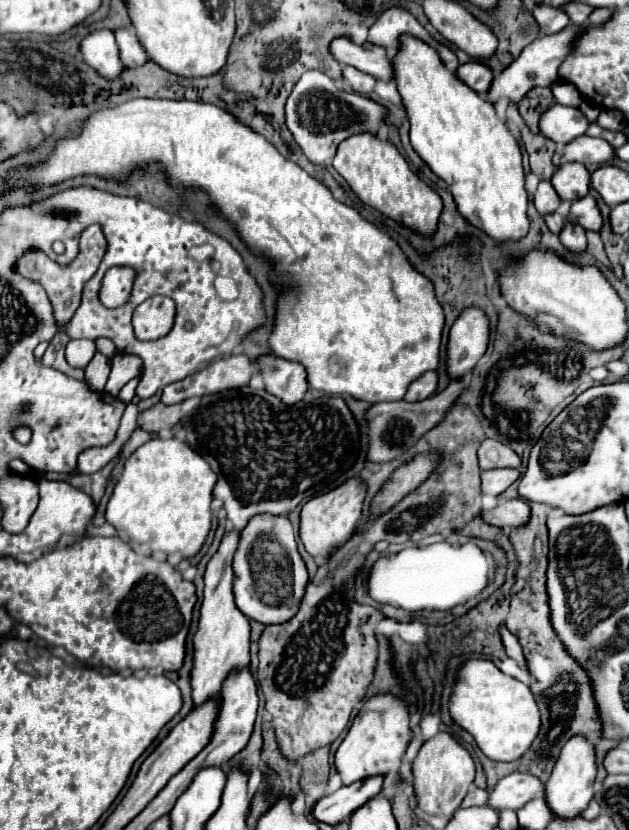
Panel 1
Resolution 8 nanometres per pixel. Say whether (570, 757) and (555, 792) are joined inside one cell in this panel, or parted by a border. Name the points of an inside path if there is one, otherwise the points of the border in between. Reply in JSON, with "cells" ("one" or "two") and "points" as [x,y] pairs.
{"cells":"one","points":[[573,775]]}

